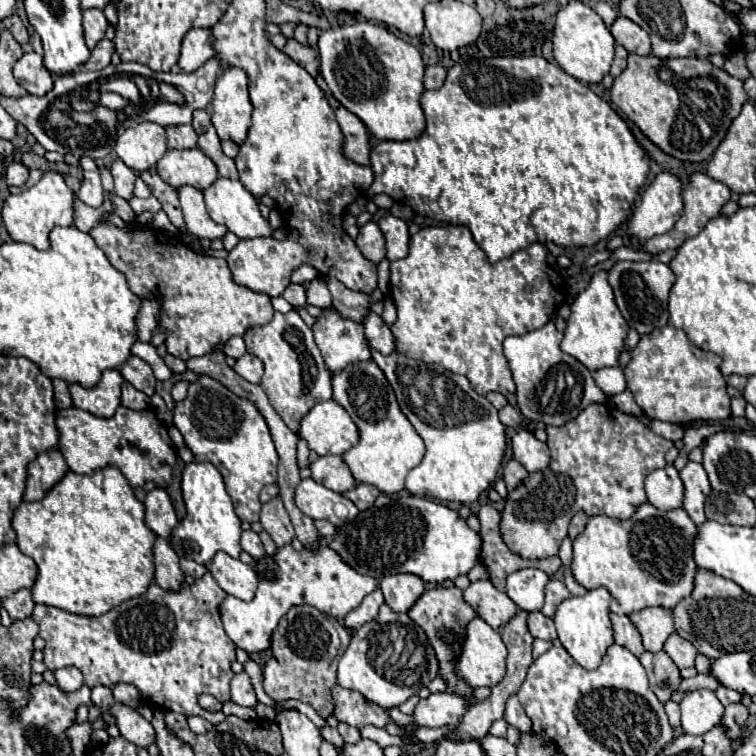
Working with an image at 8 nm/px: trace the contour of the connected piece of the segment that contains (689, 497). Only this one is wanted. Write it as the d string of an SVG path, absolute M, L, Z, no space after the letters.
M687 462L687 466L679 472L681 480L685 482L685 502L683 508L687 510L689 518L699 526L701 522L705 522L705 514L703 514L703 502L705 496L709 494L711 486L707 480L707 472L703 468L703 464L699 462Z

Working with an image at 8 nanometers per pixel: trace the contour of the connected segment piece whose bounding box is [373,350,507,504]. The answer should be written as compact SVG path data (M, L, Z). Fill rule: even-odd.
M373 350L373 360L387 376L389 384L393 386L393 390L397 394L397 400L399 400L403 414L409 418L409 422L415 426L415 430L419 432L419 436L423 438L423 442L427 446L427 452L425 452L425 458L421 460L421 464L415 466L407 474L405 488L413 496L437 498L441 502L461 502L461 504L477 502L479 494L483 490L487 490L489 484L495 480L497 470L499 470L503 456L505 456L505 448L507 448L505 426L501 424L499 414L493 408L493 404L485 396L479 396L471 388L471 384L465 376L457 376L457 374L445 370L443 366L417 362L417 360L411 360L403 354L383 356L377 350Z

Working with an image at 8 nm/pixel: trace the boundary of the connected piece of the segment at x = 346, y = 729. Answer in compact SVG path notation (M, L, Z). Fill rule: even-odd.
M339 722L337 730L339 734L343 736L345 744L355 744L355 742L361 740L361 732L359 732L359 728L355 728L355 726L349 726L349 724Z

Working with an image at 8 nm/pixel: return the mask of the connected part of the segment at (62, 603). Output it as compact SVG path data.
M103 468L93 474L67 472L39 502L21 502L13 516L19 550L33 558L39 574L31 588L35 604L47 604L79 616L101 616L121 602L147 592L155 576L153 542L157 534L145 524L145 506L135 498L133 488L117 468Z

